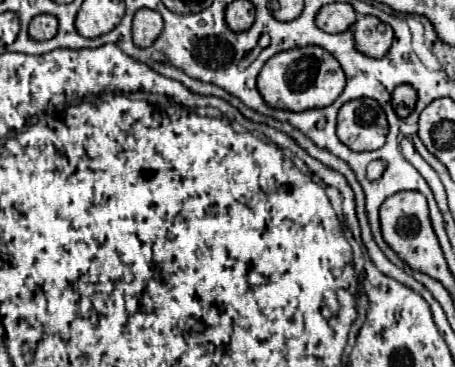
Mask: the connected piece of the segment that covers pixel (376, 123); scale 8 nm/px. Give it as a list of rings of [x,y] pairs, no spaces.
[[[354,99],[338,113],[338,139],[352,151],[374,151],[386,143],[388,121],[374,99]]]

